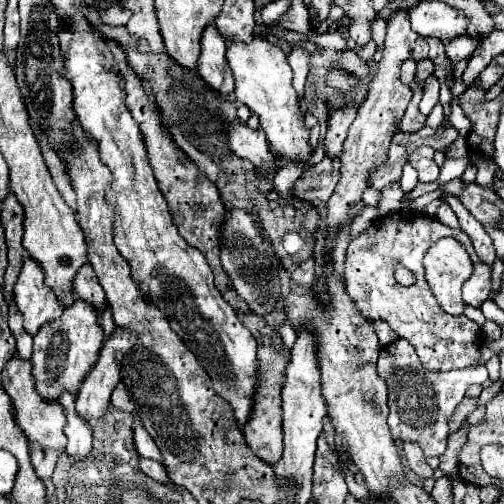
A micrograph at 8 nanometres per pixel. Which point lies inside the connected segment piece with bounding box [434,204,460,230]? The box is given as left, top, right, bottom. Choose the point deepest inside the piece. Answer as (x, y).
(445, 214)

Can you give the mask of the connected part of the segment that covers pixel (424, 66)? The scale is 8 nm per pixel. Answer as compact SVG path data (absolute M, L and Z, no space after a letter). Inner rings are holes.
M420 60L418 62L418 72L416 72L416 78L420 80L420 86L424 86L424 80L434 72L434 64L430 60Z

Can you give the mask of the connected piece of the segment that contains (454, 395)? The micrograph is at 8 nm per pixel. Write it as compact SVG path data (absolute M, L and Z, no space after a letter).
M398 338L380 350L378 376L388 384L388 426L396 440L416 442L426 456L442 456L446 450L446 440L450 436L450 416L454 408L462 402L464 392L472 384L484 384L488 380L488 370L484 366L450 370L450 372L426 372L406 338Z

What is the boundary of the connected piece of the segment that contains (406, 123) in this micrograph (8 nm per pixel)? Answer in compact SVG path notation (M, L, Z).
M416 78L413 79L409 86L414 95L412 96L412 99L408 104L405 114L400 122L400 129L404 132L415 132L425 126L426 116L421 114L418 110L418 103L422 98L423 89L419 87Z

